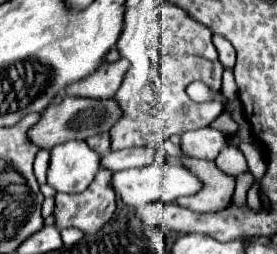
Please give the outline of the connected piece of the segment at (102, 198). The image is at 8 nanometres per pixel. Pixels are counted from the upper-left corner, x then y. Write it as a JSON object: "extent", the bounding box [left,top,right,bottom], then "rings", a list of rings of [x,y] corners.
{"extent":[56,169,116,233],"rings":[[[100,169],[96,179],[84,193],[56,193],[56,227],[76,227],[84,233],[96,233],[116,209],[116,195],[108,183],[110,175],[112,171]]]}

